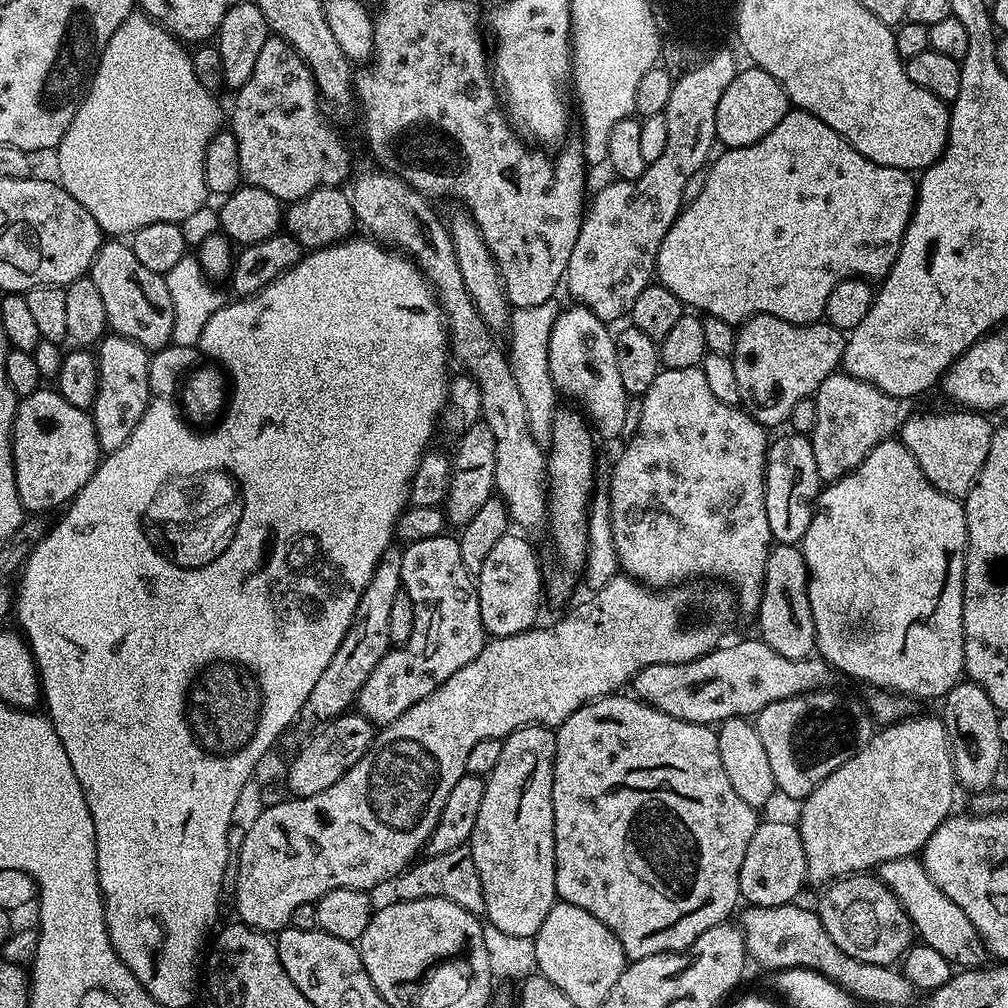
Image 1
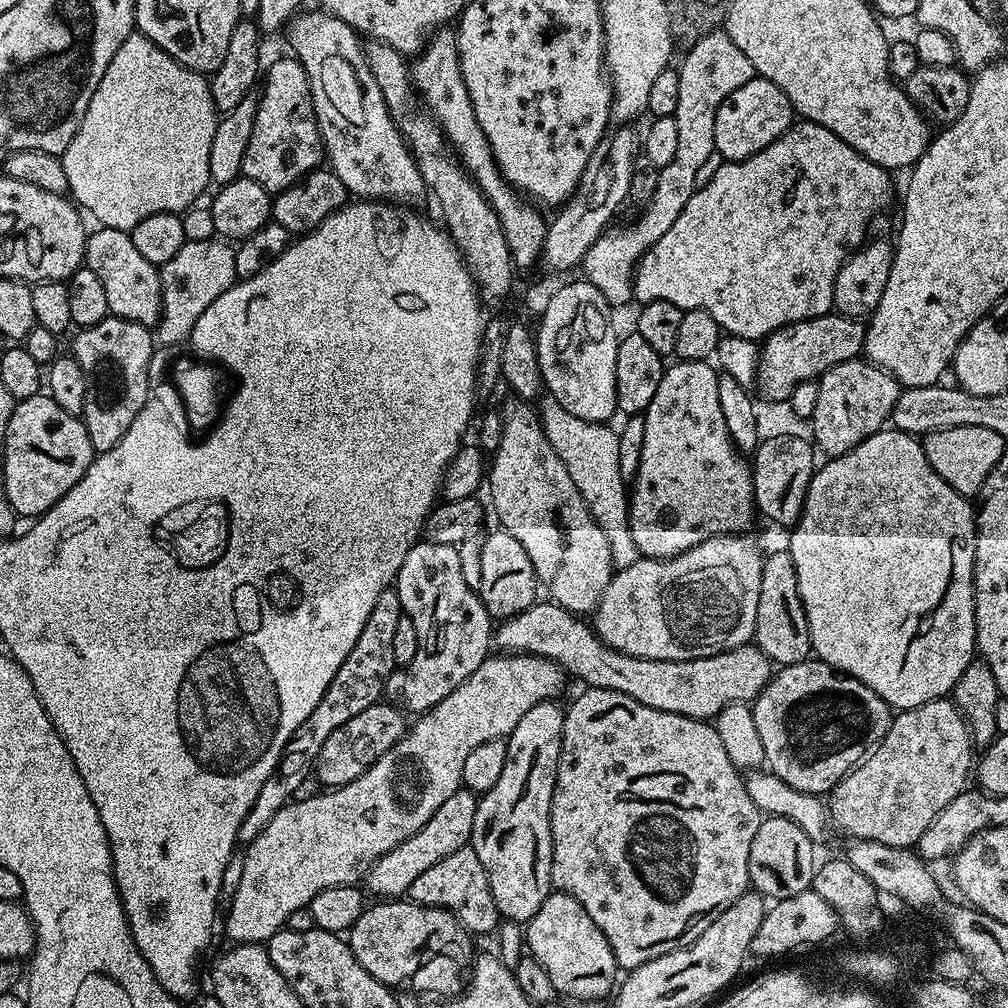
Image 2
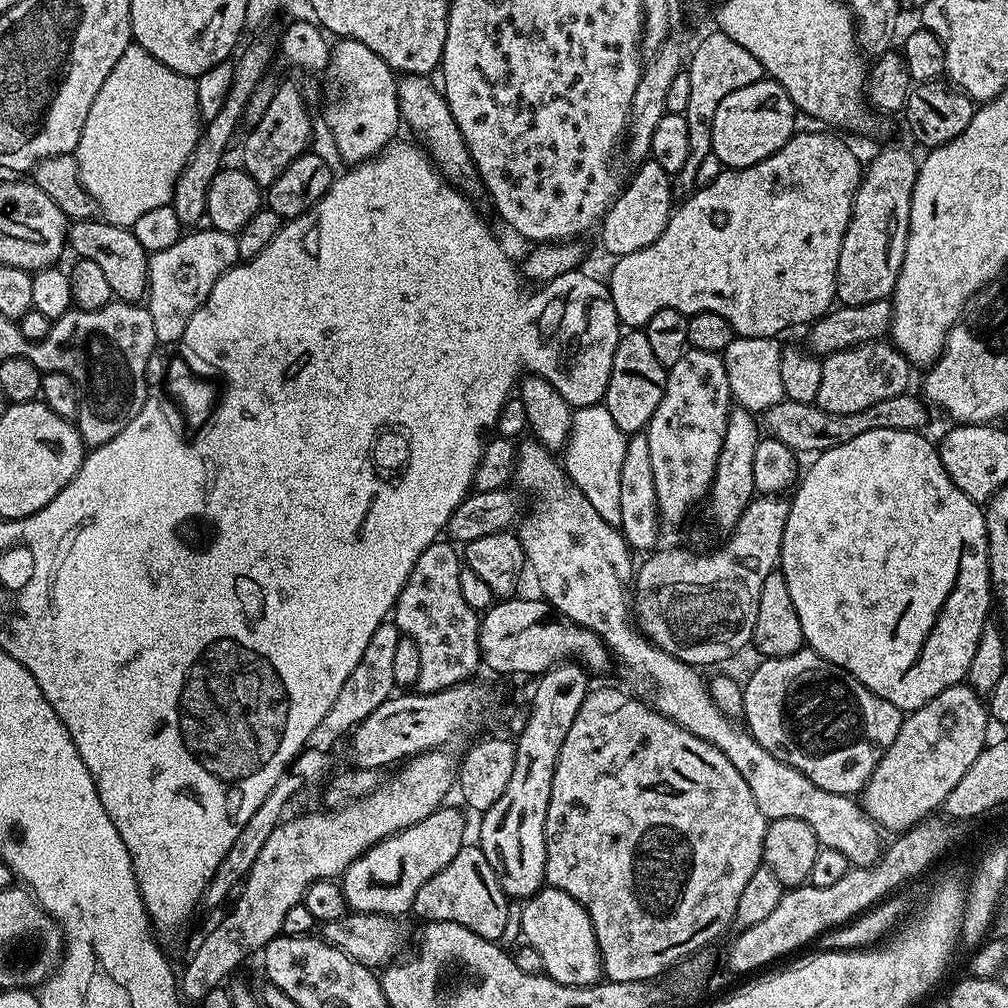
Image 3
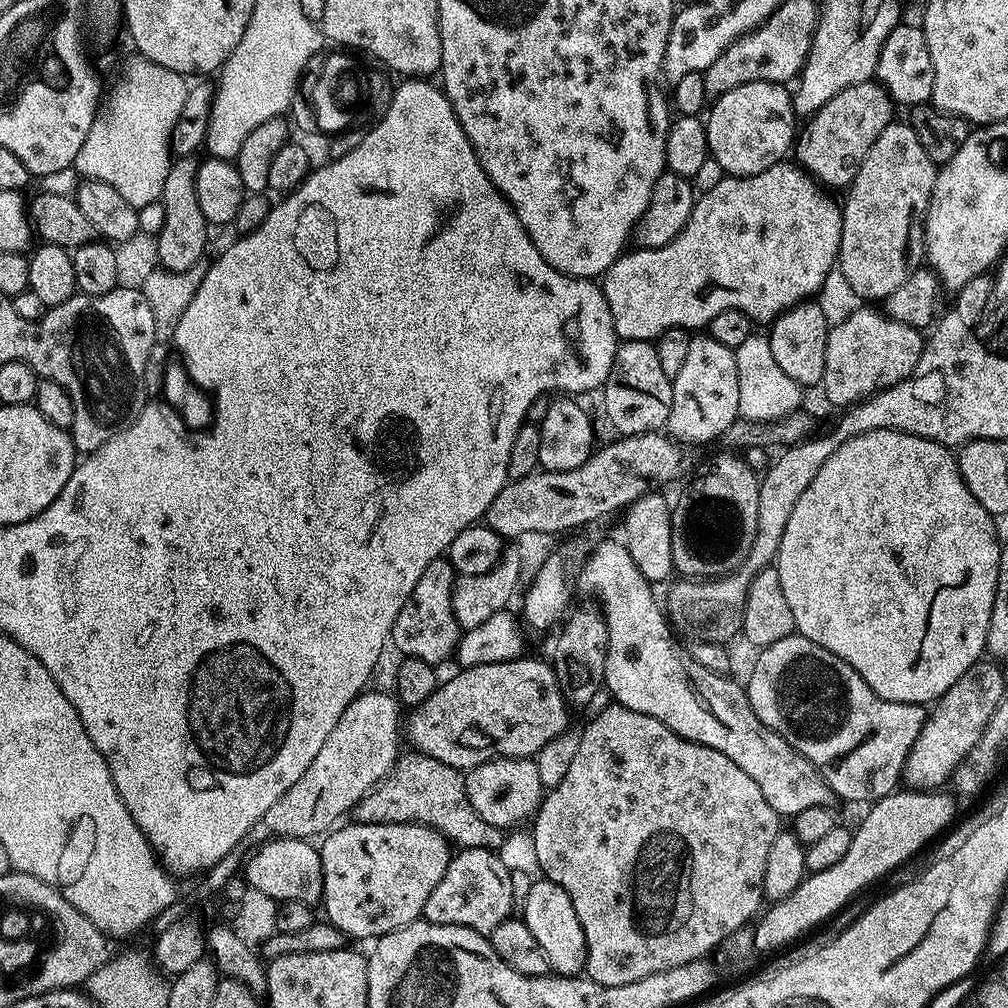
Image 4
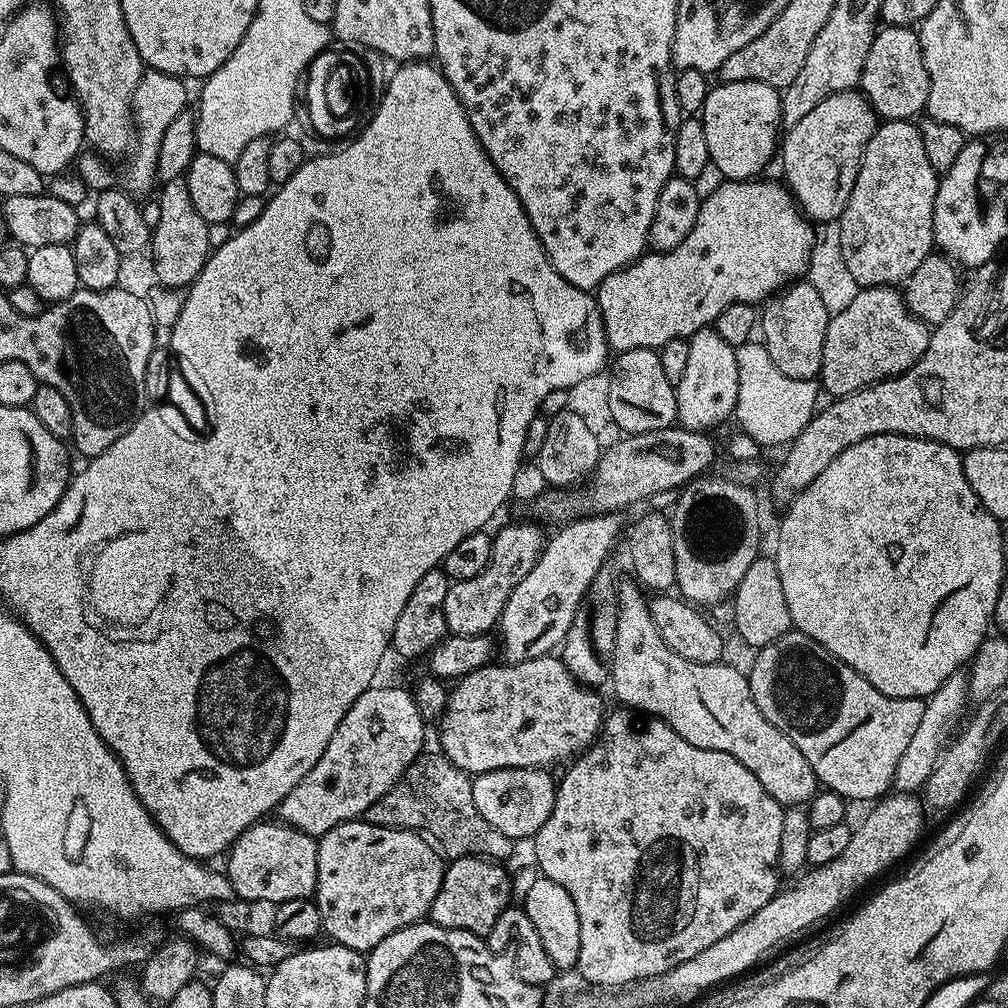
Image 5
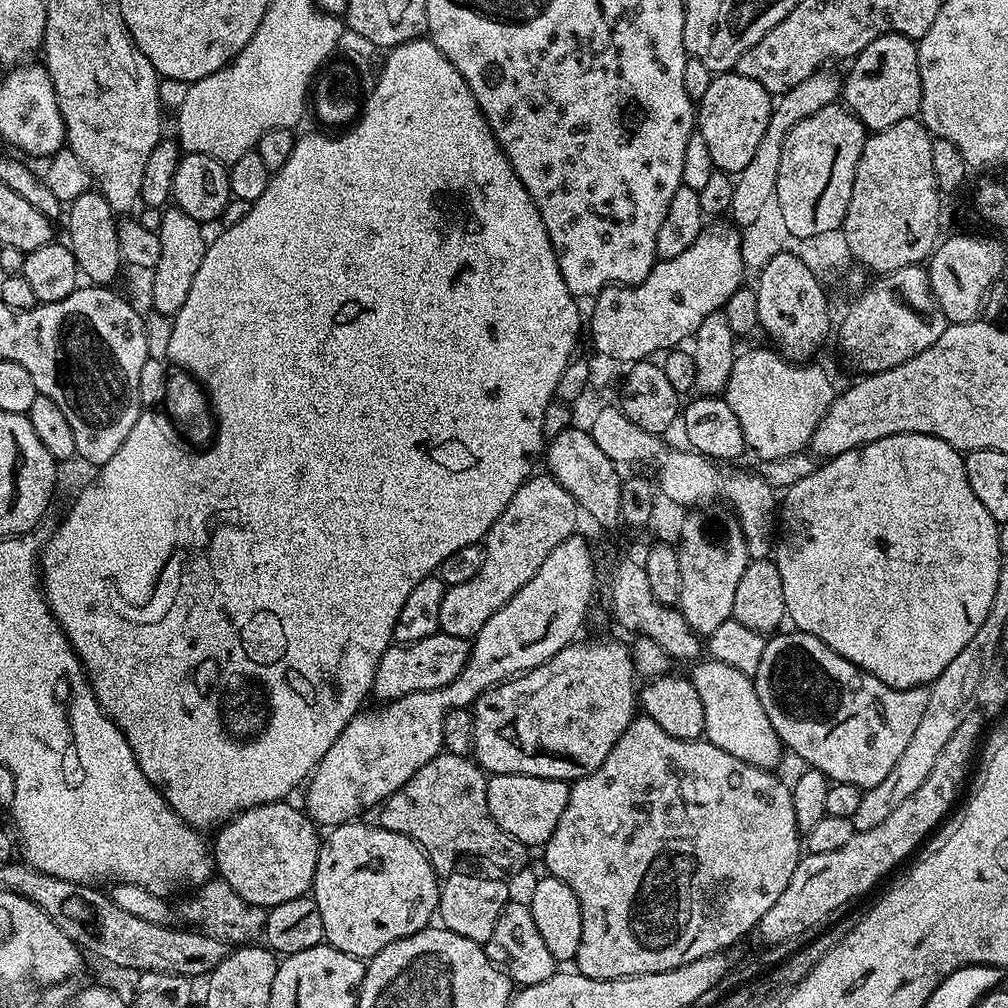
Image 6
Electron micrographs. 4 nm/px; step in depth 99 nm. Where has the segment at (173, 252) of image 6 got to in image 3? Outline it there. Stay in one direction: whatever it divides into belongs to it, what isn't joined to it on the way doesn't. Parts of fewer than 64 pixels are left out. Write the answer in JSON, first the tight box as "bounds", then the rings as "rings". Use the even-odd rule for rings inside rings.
{"bounds":[172,40,274,226],"rings":[[[260,40],[257,44],[252,44],[244,53],[239,53],[240,61],[235,61],[232,67],[232,81],[230,82],[230,91],[226,94],[226,102],[222,105],[222,110],[218,113],[218,118],[207,121],[203,125],[200,141],[194,146],[182,174],[178,174],[178,182],[174,186],[172,195],[172,209],[181,225],[196,226],[205,219],[208,207],[206,206],[206,194],[210,190],[210,182],[220,172],[225,163],[224,151],[228,148],[228,143],[232,140],[232,135],[236,132],[236,127],[240,128],[243,121],[243,112],[246,110],[246,104],[253,94],[255,87],[262,82],[264,75],[269,73],[268,63],[274,58],[274,52],[268,49],[268,44]]]}

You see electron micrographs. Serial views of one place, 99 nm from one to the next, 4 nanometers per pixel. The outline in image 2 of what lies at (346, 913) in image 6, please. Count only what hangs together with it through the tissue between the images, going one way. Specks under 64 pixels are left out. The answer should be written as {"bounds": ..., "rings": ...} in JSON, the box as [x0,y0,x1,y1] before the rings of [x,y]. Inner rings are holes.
{"bounds":[366,786,477,898],"rings":[[[463,786],[454,794],[450,794],[450,798],[446,798],[446,802],[442,802],[442,806],[434,810],[430,822],[426,822],[426,826],[422,826],[418,834],[410,834],[406,842],[394,846],[394,850],[390,850],[382,858],[378,858],[378,862],[372,864],[366,877],[366,885],[368,884],[369,888],[367,891],[369,893],[372,891],[376,898],[403,897],[408,891],[410,882],[414,882],[418,874],[430,870],[434,862],[442,862],[442,858],[454,854],[454,850],[469,847],[474,830],[477,799],[477,793]]]}

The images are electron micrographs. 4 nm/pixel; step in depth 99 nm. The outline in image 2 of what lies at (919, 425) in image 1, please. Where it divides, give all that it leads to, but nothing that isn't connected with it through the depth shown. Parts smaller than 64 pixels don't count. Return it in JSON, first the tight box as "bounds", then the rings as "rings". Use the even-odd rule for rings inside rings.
{"bounds":[923,426,1006,498],"rings":[[[954,426],[952,429],[938,429],[923,437],[924,453],[930,466],[938,470],[942,477],[958,494],[972,498],[984,487],[986,478],[994,466],[998,466],[998,458],[1006,450],[1006,441],[1000,434],[981,426]]]}

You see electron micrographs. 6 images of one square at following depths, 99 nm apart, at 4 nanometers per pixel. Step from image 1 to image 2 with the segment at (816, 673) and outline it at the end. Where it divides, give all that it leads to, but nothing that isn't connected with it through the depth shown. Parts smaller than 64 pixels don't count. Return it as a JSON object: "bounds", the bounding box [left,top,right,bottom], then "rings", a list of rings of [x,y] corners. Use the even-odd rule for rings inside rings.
{"bounds":[494,602,774,722],"rings":[[[551,602],[531,604],[518,615],[499,621],[494,644],[504,654],[527,654],[553,660],[569,677],[577,676],[581,685],[614,690],[634,698],[634,702],[642,702],[642,706],[705,722],[715,718],[724,707],[755,700],[774,675],[772,661],[752,642],[693,660],[643,660],[622,654],[602,642],[587,619]]]}

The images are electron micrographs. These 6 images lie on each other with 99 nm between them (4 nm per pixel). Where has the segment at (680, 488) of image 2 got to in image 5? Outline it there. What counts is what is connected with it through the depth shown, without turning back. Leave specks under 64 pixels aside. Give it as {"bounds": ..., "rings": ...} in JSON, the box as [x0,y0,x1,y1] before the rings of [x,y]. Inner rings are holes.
{"bounds":[674,326,738,432],"rings":[[[712,326],[703,328],[694,333],[688,340],[688,345],[690,346],[690,354],[686,362],[686,370],[682,374],[682,382],[678,382],[674,386],[676,389],[676,419],[681,428],[692,429],[696,432],[704,432],[705,430],[712,430],[710,428],[714,427],[715,424],[722,423],[727,416],[729,419],[736,411],[736,403],[738,402],[738,358],[736,357],[736,349],[730,346],[730,342],[723,340],[723,338],[716,333],[715,327]]]}

